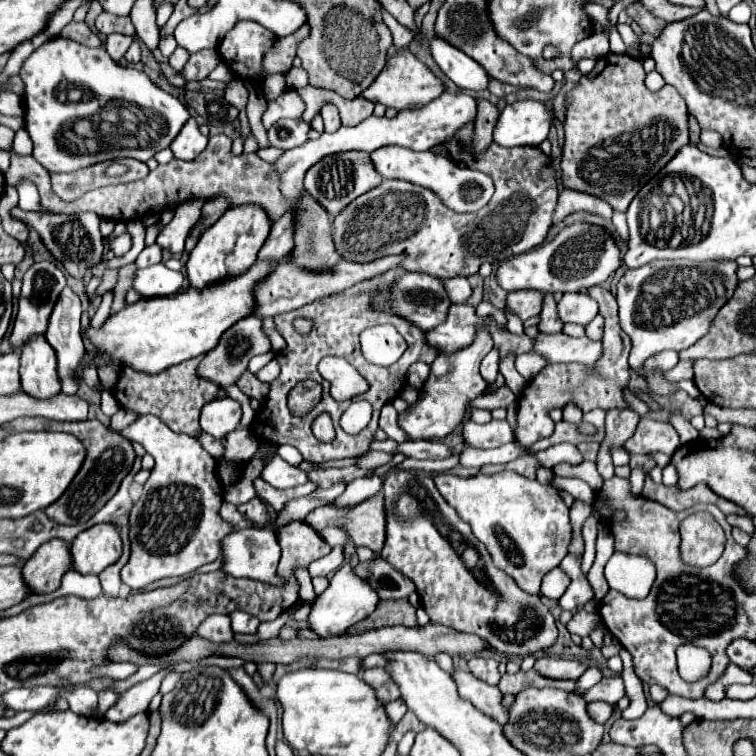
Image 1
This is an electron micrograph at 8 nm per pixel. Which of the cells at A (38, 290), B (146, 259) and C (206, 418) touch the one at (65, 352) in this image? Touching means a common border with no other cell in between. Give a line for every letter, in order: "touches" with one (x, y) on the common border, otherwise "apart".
A: touches (53, 308)
B: apart
C: apart

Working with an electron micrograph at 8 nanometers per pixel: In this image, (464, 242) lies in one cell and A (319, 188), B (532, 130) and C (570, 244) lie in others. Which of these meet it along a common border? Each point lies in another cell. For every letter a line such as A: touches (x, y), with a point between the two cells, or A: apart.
A: touches (357, 197)
B: touches (513, 146)
C: touches (522, 253)

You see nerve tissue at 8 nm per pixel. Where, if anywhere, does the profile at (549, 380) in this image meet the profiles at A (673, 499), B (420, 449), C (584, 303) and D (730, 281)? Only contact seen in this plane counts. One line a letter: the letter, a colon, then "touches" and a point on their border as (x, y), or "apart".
A: apart
B: apart
C: touches (595, 300)
D: touches (618, 313)

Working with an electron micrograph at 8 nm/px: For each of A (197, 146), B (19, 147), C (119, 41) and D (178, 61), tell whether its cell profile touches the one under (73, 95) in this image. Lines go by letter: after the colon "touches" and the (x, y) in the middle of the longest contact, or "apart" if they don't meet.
A: touches (179, 132)
B: touches (30, 138)
C: touches (111, 57)
D: apart

